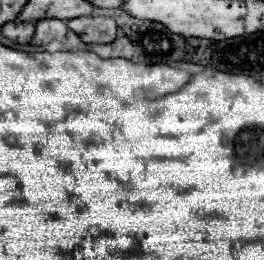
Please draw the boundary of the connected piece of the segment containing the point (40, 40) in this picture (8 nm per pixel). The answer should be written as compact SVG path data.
M39 20L35 24L35 36L31 40L33 46L45 46L51 40L61 42L67 50L85 50L85 44L79 40L79 36L75 32L71 32L71 28L67 28L67 22L63 20Z

